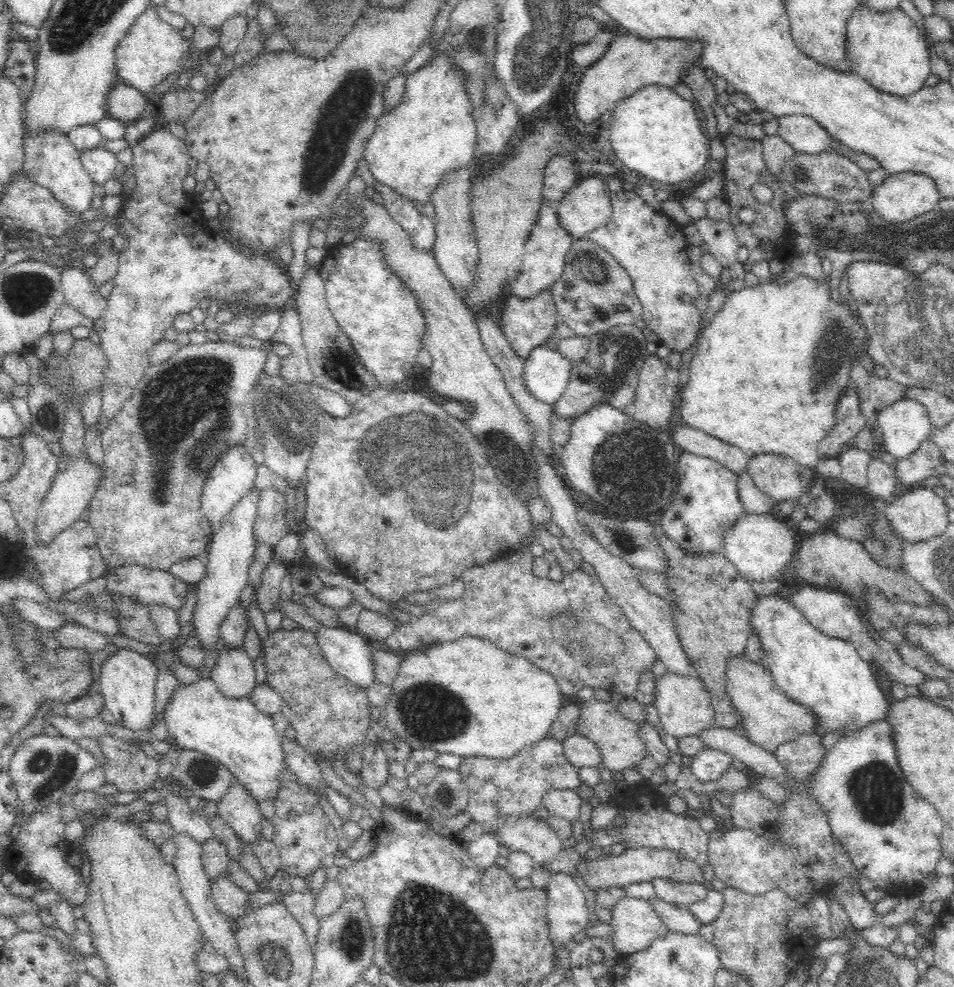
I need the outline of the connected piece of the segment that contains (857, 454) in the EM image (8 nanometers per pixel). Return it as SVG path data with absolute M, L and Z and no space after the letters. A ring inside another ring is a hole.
M852 447L841 452L837 458L841 465L840 484L852 485L854 489L861 489L868 485L867 471L875 454L865 452L861 448Z

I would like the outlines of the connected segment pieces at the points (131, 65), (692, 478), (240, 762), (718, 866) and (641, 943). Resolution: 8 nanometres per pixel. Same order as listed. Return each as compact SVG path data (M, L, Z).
M151 7L136 18L128 34L120 40L115 55L117 78L145 93L162 82L170 73L178 73L179 76L186 69L202 66L208 60L210 51L192 53L192 40L182 38L181 31L166 24Z
M680 451L676 468L676 492L672 508L662 516L662 531L688 554L718 552L724 534L747 513L739 500L738 476L712 458Z
M200 677L188 685L179 683L162 713L165 715L168 734L174 737L180 749L195 750L219 760L258 803L275 800L280 792L280 780L291 776L284 763L281 736L274 730L272 717L262 714L249 697L226 698L211 678Z
M819 732L801 735L792 742L780 744L776 752L773 752L786 775L794 779L796 786L784 786L788 791L788 800L778 804L780 820L778 830L772 836L758 836L753 830L736 830L734 826L722 830L715 828L709 833L707 855L714 877L719 878L726 887L736 888L752 896L764 894L770 889L782 889L804 909L807 909L807 902L814 895L825 898L835 896L847 912L854 929L858 931L877 925L898 927L910 923L920 908L921 896L902 896L896 908L886 914L876 915L874 905L864 897L860 885L852 879L858 874L857 869L844 847L832 836L825 810L807 793L807 782L828 752L820 743L821 737Z
M628 896L616 902L608 924L613 926L610 942L617 958L645 950L656 938L664 937L669 932L647 899Z

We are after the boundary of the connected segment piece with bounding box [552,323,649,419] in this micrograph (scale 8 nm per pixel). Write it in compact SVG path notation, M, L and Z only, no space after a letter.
M618 325L593 334L588 354L571 368L570 378L562 396L552 405L560 418L574 418L599 404L608 403L623 410L635 400L639 372L649 355L646 339L636 325Z

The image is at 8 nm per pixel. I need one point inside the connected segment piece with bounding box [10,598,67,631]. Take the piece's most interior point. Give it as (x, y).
(43, 617)

